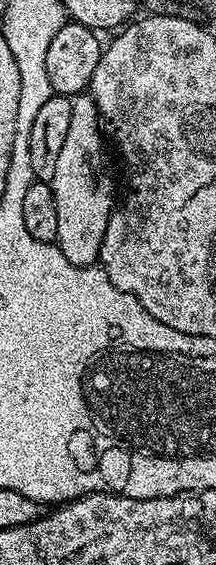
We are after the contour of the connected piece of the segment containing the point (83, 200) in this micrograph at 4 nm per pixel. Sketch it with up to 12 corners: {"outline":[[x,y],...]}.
{"outline":[[73,99],[53,180],[57,246],[98,264],[117,206],[97,105]]}

